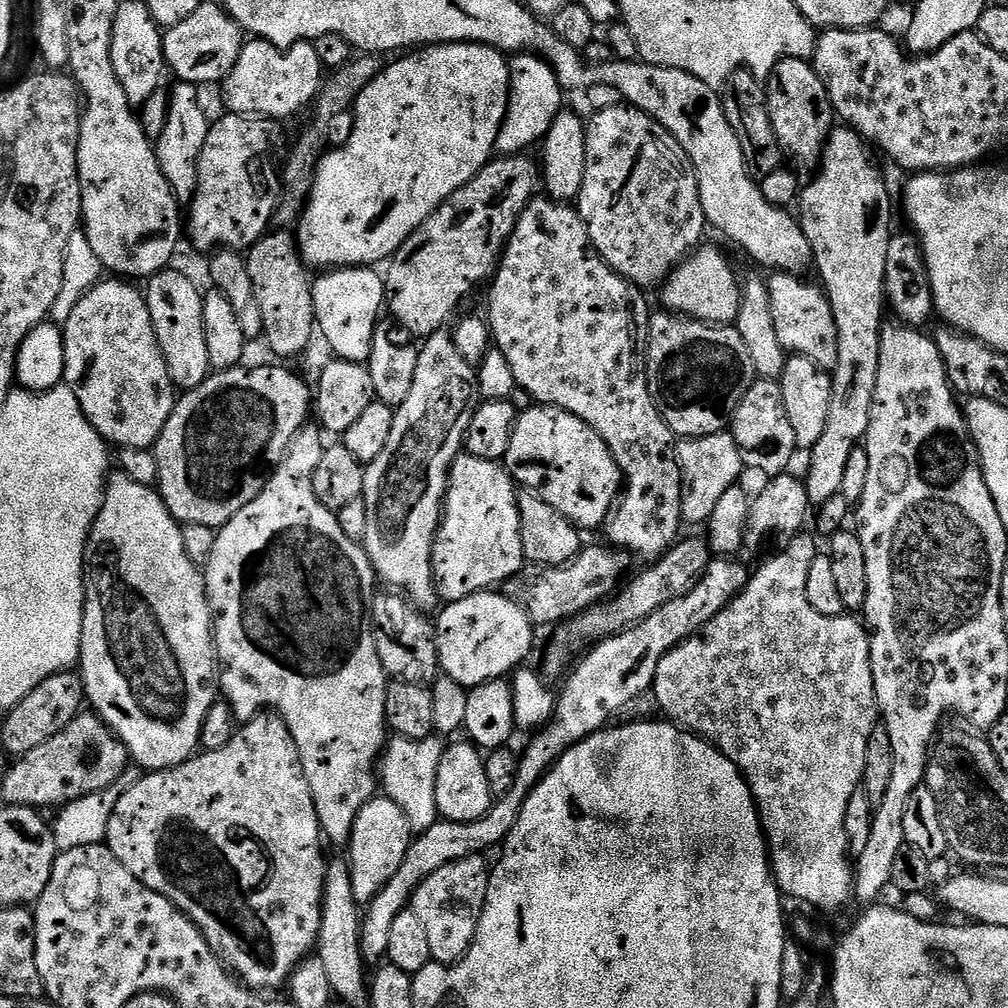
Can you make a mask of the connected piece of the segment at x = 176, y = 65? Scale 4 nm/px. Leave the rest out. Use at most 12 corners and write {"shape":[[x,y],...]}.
{"shape":[[223,3],[167,29],[164,62],[185,84],[219,85],[246,33]]}

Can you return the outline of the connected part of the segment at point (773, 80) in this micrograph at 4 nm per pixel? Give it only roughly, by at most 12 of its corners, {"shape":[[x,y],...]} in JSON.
{"shape":[[787,56],[767,77],[776,140],[815,173],[834,127],[809,61]]}

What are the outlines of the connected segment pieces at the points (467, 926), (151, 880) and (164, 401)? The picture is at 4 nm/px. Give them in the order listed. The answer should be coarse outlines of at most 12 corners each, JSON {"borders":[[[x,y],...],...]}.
{"borders":[[[467,856],[434,870],[410,910],[437,965],[474,942],[490,864]],[[284,719],[145,774],[106,846],[253,990],[313,955]],[[104,278],[64,325],[63,383],[109,445],[178,399],[145,293]]]}

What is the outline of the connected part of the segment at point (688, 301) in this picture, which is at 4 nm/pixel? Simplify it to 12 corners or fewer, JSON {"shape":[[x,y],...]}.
{"shape":[[701,246],[664,281],[663,307],[728,326],[740,285],[718,249]]}

